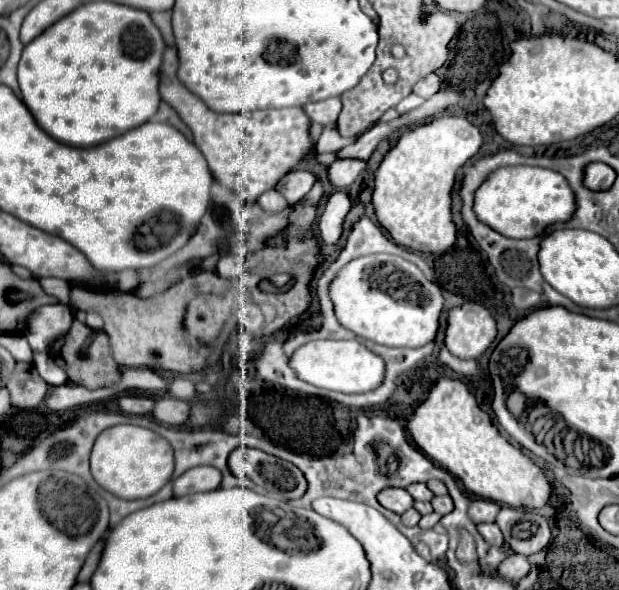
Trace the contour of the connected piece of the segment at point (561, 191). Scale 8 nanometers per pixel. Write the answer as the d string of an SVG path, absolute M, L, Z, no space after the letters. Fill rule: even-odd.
M506 166L494 170L484 184L476 190L476 202L474 212L478 220L494 228L496 232L508 236L508 238L536 238L546 232L548 226L556 222L568 222L572 214L576 212L576 194L572 194L572 188L568 186L568 180L550 168L538 168L538 166Z

